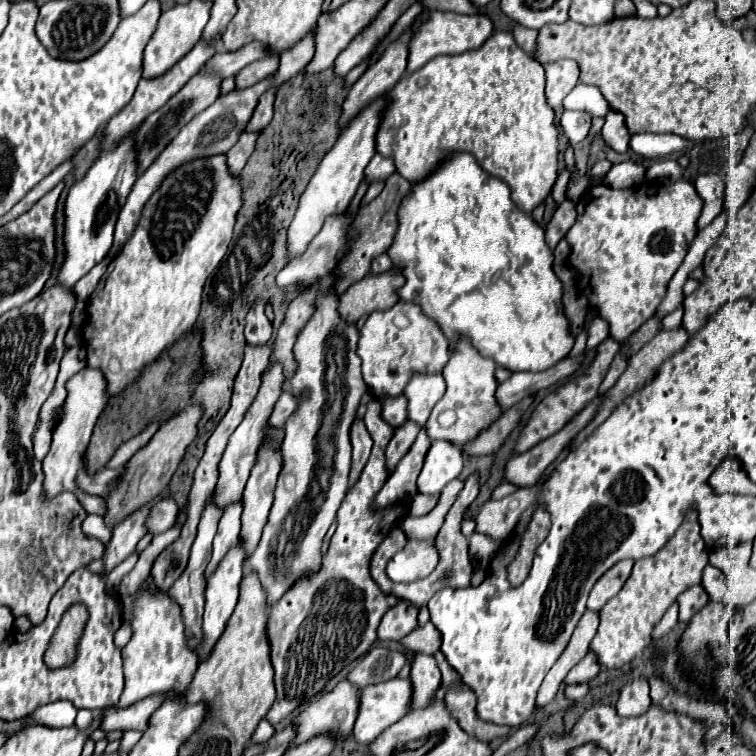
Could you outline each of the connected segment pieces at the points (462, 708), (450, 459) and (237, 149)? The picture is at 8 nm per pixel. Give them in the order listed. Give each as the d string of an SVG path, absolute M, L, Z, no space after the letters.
M440 650L434 654L434 658L438 660L438 668L442 672L442 683L447 690L446 708L452 714L452 718L456 718L456 722L464 728L464 732L472 734L474 738L478 738L482 742L490 742L494 738L508 736L510 726L496 726L496 724L482 722L476 718L476 714L474 714L474 706L476 706L474 690L462 682L460 674L456 674L456 670L452 670L452 666L448 666L448 660L444 658L444 654Z
M432 442L418 476L418 492L436 494L462 470L462 452L448 442Z
M244 132L244 134L240 136L240 140L232 146L232 150L226 152L226 166L228 166L228 172L230 172L232 176L238 174L238 172L244 168L248 156L250 156L252 150L254 150L256 138L258 138L258 134L248 134L248 132Z

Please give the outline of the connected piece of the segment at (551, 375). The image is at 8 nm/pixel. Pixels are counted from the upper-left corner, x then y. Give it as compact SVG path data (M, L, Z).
M566 356L556 366L542 370L542 372L512 372L512 376L506 382L498 384L498 390L494 394L498 400L498 406L502 410L508 410L514 404L518 404L522 398L566 380L568 376L572 376L576 372L580 362L582 362L582 358L576 360L576 358Z

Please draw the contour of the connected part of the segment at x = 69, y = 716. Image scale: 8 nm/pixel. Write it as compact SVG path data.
M54 702L48 706L42 706L28 718L28 726L32 724L42 724L50 728L64 728L64 726L74 726L76 720L76 706L72 702Z

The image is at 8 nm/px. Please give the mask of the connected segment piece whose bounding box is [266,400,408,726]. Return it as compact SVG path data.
M378 400L368 402L364 422L374 440L374 450L356 486L348 490L338 510L338 526L330 538L328 552L322 556L320 570L308 574L308 578L300 578L280 602L270 606L268 640L272 646L278 696L266 714L266 720L274 726L288 718L300 704L314 698L344 666L364 656L376 640L376 628L382 616L398 602L394 594L384 594L368 574L368 562L376 546L390 534L390 530L394 530L394 526L402 524L402 516L408 516L406 502L396 502L384 510L374 508L376 494L388 480L384 452L394 434L394 428L380 418L380 410Z

